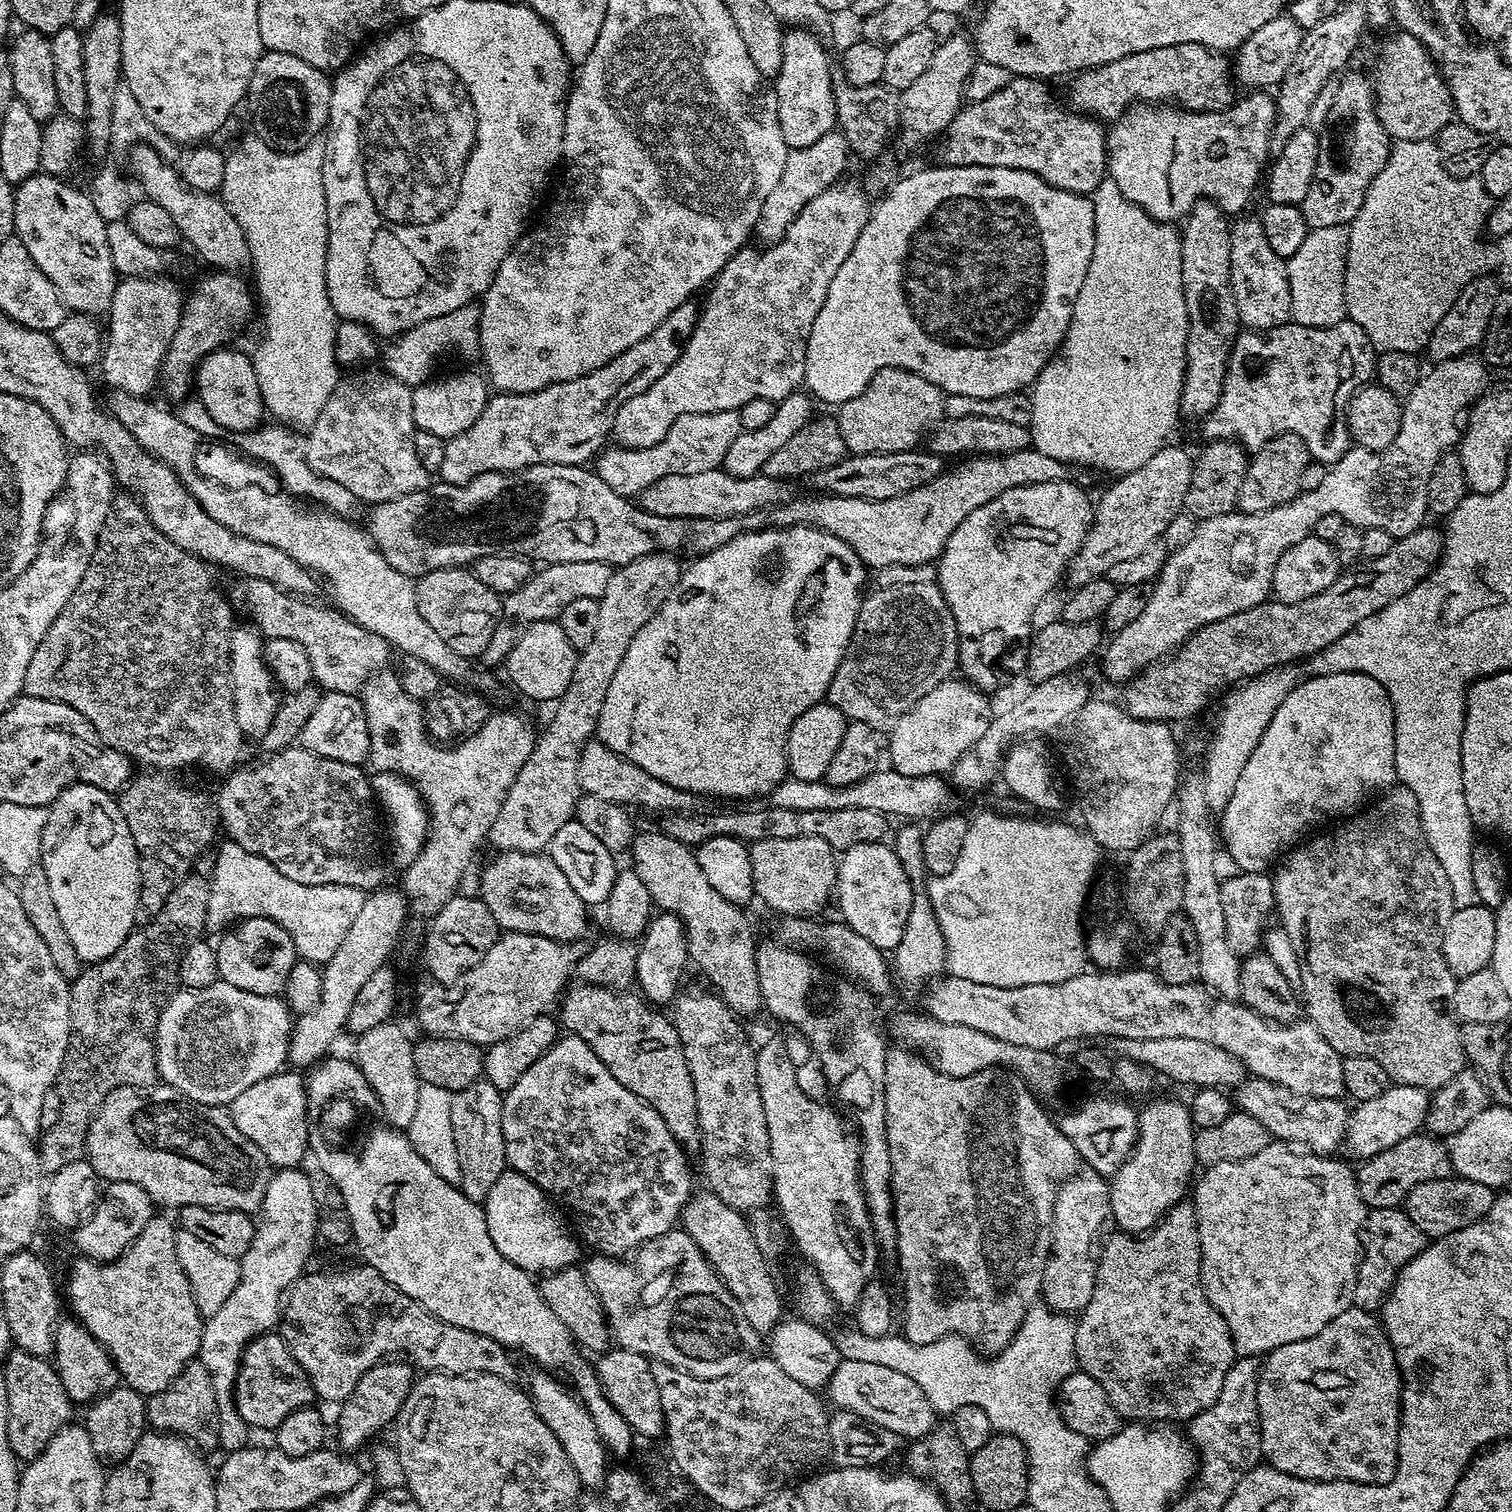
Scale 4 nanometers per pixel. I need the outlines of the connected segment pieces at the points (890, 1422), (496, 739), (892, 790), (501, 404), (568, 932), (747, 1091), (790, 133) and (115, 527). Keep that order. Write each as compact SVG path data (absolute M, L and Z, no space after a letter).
M841 1359L828 1384L827 1393L841 1411L858 1414L875 1425L883 1426L904 1440L917 1440L935 1427L938 1416L922 1388L912 1378L894 1370L891 1364L872 1360Z
M392 670L375 672L365 682L359 697L364 704L366 726L370 730L368 760L373 764L373 769L376 772L396 772L416 785L428 809L428 839L424 841L424 849L416 855L415 860L411 860L403 869L402 891L415 915L417 912L423 918L431 918L438 914L438 910L442 910L442 906L446 906L448 899L457 895L459 888L456 887L467 874L476 851L485 847L488 831L494 826L494 818L498 818L498 810L502 810L502 802L506 802L510 786L514 786L514 778L518 778L518 770L522 770L526 758L530 758L530 750L534 750L538 732L532 729L530 721L523 720L516 712L493 711L474 735L459 741L455 746L445 746L428 735L428 728L424 725L425 705L410 698L410 694L402 690L402 682L398 682Z
M877 770L870 773L862 782L854 786L835 788L824 783L802 782L786 778L770 794L771 807L782 810L874 810L881 812L885 818L905 816L908 822L931 822L937 816L955 813L957 789L943 775L939 776L907 776L891 770Z
M690 299L662 326L655 328L642 342L634 342L630 350L622 350L606 366L594 370L585 376L579 376L566 382L558 382L546 386L537 392L496 392L489 395L486 402L486 410L478 414L478 422L470 426L470 430L462 430L462 434L451 436L447 440L442 466L438 476L446 484L465 484L480 476L483 472L520 472L523 468L529 468L535 464L582 464L587 465L605 447L609 439L614 418L618 410L634 394L642 394L678 362L683 341L694 330L696 319L700 316L700 308L695 299Z
M504 850L496 854L480 876L478 896L504 932L525 932L576 942L588 924L589 909L578 898L574 886L566 882L566 874L544 852Z
M685 991L677 995L674 1001L676 1013L671 1013L670 1019L678 1030L694 1082L707 1187L731 1208L753 1214L774 1200L774 1162L770 1154L770 1130L766 1130L766 1114L762 1111L762 1094L758 1086L756 1048L748 1041L736 1013L724 1005L719 995L707 991Z
M789 27L782 38L782 70L774 77L774 87L778 98L778 122L789 149L811 146L822 138L822 134L836 128L832 93L834 64L828 61L824 43L807 28Z
M118 494L112 499L110 514L106 514L106 522L102 526L102 534L98 538L98 546L94 550L94 558L82 578L78 582L78 590L70 594L70 602L54 618L50 630L46 630L46 638L34 650L34 658L30 658L30 666L26 670L23 695L34 698L46 698L54 702L62 702L72 708L73 713L84 723L89 724L96 732L101 744L128 755L128 759L137 765L145 764L148 768L188 768L191 764L201 764L212 772L227 774L241 763L240 751L244 748L246 737L238 726L238 718L234 710L234 694L232 693L232 621L233 603L220 593L215 584L217 569L202 558L182 550L182 546L174 546L154 522L146 514L139 500L131 494Z

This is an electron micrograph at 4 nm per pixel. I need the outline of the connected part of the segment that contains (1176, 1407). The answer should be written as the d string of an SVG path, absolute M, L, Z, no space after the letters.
M1181 1202L1176 1204L1164 1215L1164 1219L1159 1220L1151 1232L1143 1234L1129 1234L1127 1232L1117 1231L1109 1236L1108 1241L1104 1243L1104 1249L1098 1262L1098 1270L1094 1278L1094 1294L1090 1294L1090 1302L1079 1313L1075 1321L1076 1337L1074 1346L1076 1347L1076 1362L1079 1371L1090 1374L1102 1390L1106 1390L1106 1398L1110 1398L1110 1406L1118 1410L1121 1421L1124 1422L1151 1422L1156 1426L1164 1426L1169 1422L1167 1420L1181 1420L1187 1422L1202 1414L1214 1402L1218 1402L1218 1394L1222 1390L1222 1382L1226 1379L1226 1372L1230 1366L1238 1359L1234 1350L1234 1342L1230 1338L1230 1330L1214 1310L1214 1306L1206 1298L1206 1290L1202 1286L1200 1277L1200 1243L1198 1242L1198 1218L1191 1202Z

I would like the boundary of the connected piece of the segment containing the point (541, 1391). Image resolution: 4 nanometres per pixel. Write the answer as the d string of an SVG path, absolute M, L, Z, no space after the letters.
M536 1370L536 1373L529 1378L528 1384L526 1383L526 1388L542 1422L546 1422L546 1426L554 1430L558 1442L562 1442L562 1450L566 1450L566 1458L570 1458L570 1466L574 1466L581 1485L585 1489L596 1487L599 1489L605 1483L610 1453L604 1447L602 1438L598 1434L598 1426L594 1426L594 1418L590 1418L586 1406L577 1398L575 1392L565 1387L555 1375L544 1370Z

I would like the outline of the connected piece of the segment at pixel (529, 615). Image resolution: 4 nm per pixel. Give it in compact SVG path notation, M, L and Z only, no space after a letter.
M562 562L537 567L525 584L518 586L518 590L514 590L509 596L503 597L500 621L486 650L478 657L479 663L484 663L483 667L488 670L496 670L499 664L501 667L525 628L543 620L559 621L562 610L566 610L566 605L577 598L599 600L612 573L613 569L602 562Z

